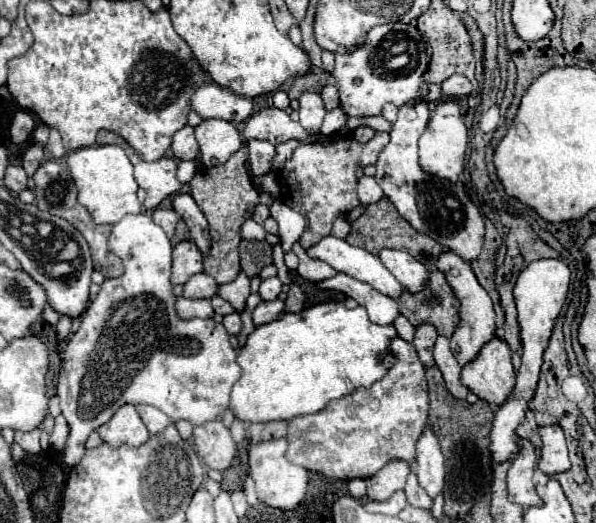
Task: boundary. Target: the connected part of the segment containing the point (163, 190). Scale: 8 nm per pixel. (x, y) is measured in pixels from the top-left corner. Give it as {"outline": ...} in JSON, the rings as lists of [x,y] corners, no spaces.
{"outline":[[[104,130],[98,134],[96,144],[122,146],[122,150],[126,152],[126,156],[130,158],[130,162],[134,166],[134,178],[136,178],[138,186],[146,190],[146,200],[144,200],[146,210],[156,208],[164,198],[168,198],[170,194],[174,194],[182,188],[182,184],[176,180],[178,162],[174,158],[164,156],[156,162],[144,162],[142,158],[138,158],[134,148],[126,140],[122,140],[120,136],[116,136],[112,132],[104,132]]]}

